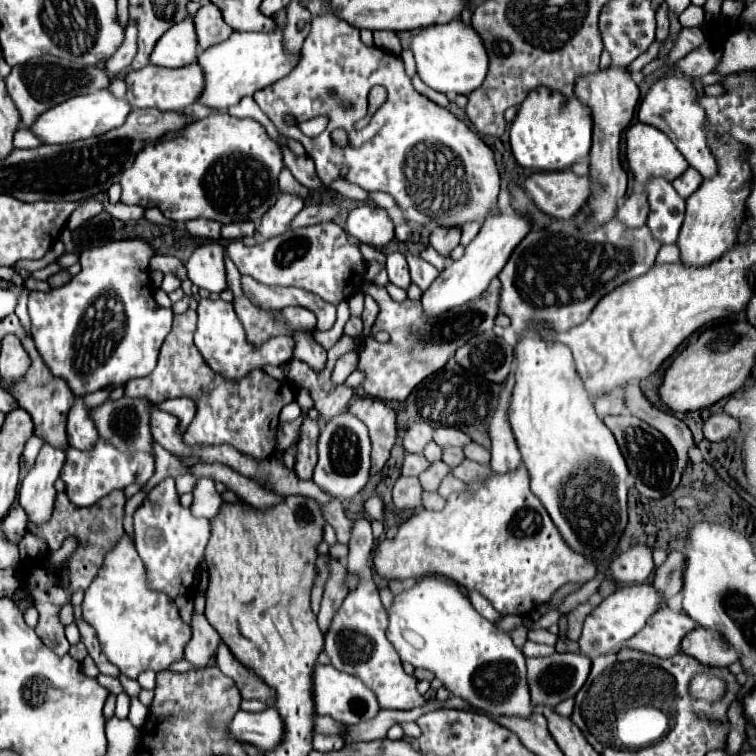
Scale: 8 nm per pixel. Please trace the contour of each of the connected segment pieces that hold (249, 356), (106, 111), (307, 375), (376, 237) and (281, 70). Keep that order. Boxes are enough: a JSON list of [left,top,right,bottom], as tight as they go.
[[195,299,295,381],[27,89,131,143],[289,335,353,421],[347,205,393,247],[199,27,299,111]]

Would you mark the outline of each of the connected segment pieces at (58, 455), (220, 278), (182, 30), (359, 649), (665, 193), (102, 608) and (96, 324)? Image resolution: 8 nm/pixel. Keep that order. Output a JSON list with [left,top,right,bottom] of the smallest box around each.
[[19,445,65,525],[185,243,227,293],[151,19,197,67],[325,517,427,711],[641,179,685,243],[81,533,191,679],[29,239,171,395]]

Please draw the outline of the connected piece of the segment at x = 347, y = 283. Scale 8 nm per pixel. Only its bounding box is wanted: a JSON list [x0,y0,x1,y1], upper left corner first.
[227,221,367,305]

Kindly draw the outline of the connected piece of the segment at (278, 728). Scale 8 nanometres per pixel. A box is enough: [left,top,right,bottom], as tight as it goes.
[229,709,285,751]

